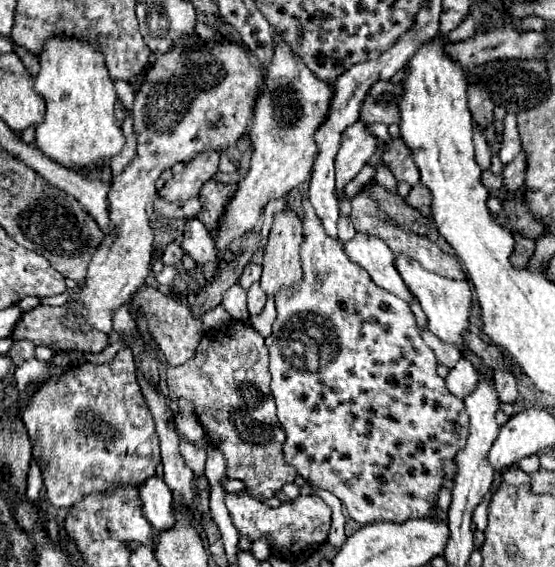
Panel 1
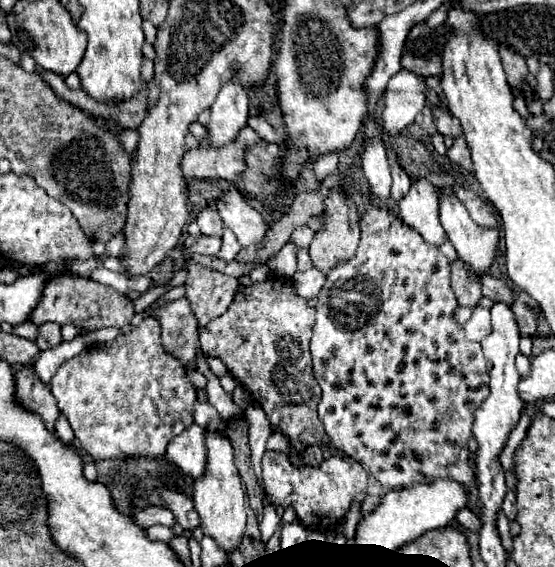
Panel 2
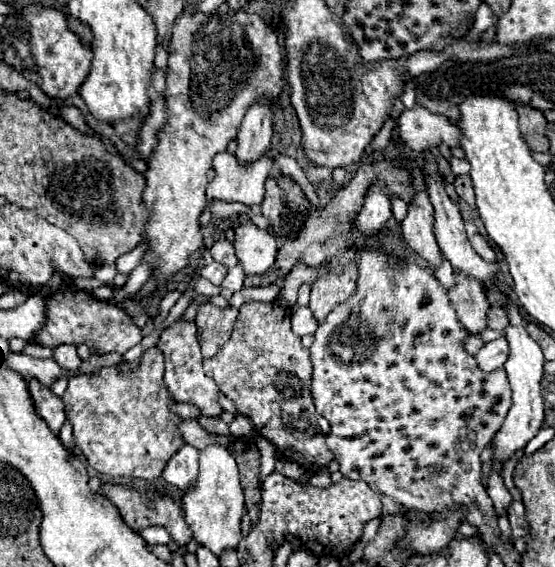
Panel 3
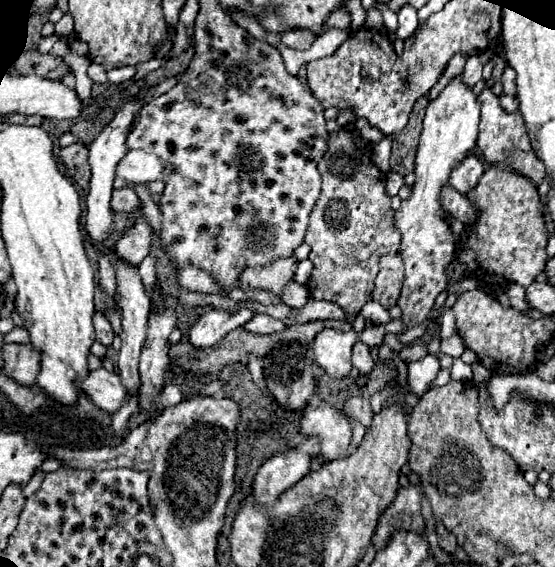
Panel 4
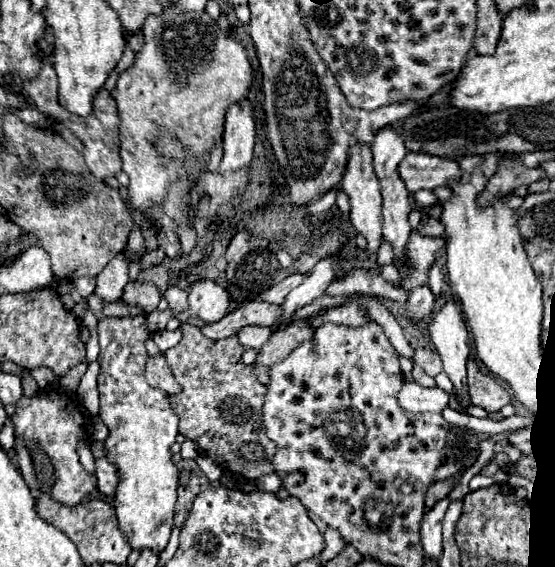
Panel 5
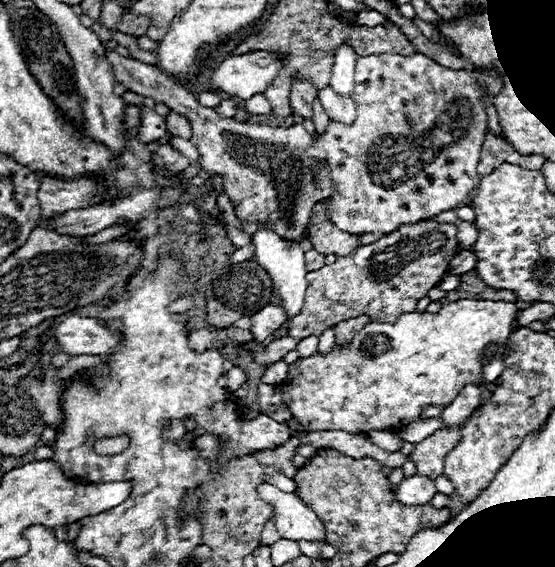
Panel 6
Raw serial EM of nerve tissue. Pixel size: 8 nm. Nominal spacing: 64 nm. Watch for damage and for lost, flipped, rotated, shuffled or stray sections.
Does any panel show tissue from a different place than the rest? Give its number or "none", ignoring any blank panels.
none

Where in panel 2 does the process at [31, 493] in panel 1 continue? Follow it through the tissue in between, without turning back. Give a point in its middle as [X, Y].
[64, 429]

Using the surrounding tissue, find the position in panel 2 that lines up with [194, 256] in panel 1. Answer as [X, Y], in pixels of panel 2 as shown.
[231, 219]

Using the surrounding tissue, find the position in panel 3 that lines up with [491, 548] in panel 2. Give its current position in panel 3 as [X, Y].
[497, 561]

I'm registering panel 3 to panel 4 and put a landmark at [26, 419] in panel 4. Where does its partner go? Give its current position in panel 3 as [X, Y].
[515, 79]

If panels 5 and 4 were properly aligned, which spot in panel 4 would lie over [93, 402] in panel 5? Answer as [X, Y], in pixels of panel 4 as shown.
[458, 261]

